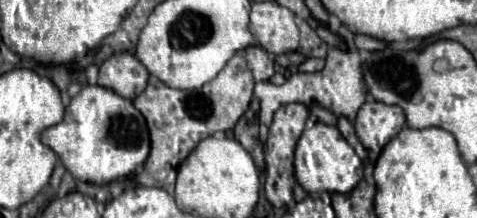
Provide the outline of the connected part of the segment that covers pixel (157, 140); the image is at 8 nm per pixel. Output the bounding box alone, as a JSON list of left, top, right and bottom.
[134,52,254,194]

